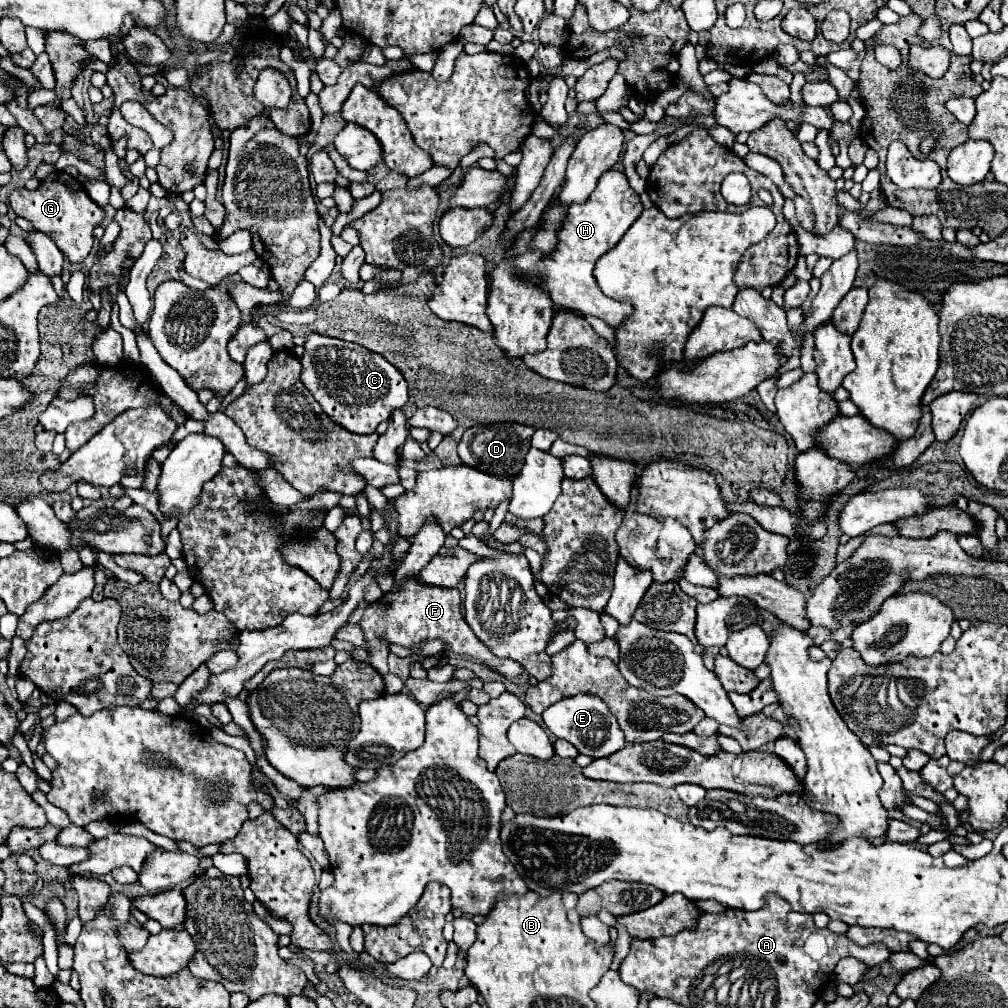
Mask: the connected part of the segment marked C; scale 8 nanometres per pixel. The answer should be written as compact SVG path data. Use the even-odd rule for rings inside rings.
M311 333L305 341L305 355L301 357L301 365L301 381L321 403L323 411L335 423L353 433L373 433L381 421L389 419L393 409L403 407L409 401L403 373L385 357L361 345Z

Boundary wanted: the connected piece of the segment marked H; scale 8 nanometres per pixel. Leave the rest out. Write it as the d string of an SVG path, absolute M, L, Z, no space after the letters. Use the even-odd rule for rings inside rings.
M607 171L601 175L597 189L591 193L587 203L571 205L567 209L567 219L559 233L559 245L551 255L543 257L537 251L529 251L527 243L531 235L535 233L535 229L521 233L519 241L515 241L513 251L509 255L515 257L515 267L523 275L527 275L539 285L545 285L545 291L549 291L555 305L565 307L565 309L575 309L583 315L593 315L615 329L615 327L621 327L625 319L633 313L633 305L605 297L597 285L593 269L595 269L597 259L621 241L627 229L637 221L641 211L643 211L641 199L629 187L625 173Z

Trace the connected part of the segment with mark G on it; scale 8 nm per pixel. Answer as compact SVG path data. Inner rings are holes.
M55 171L49 177L45 177L35 191L27 191L27 189L13 191L7 201L9 201L9 207L19 217L29 219L37 231L51 237L71 263L81 263L91 253L93 229L101 225L105 217L105 209L99 207L87 195L81 181L63 171Z

